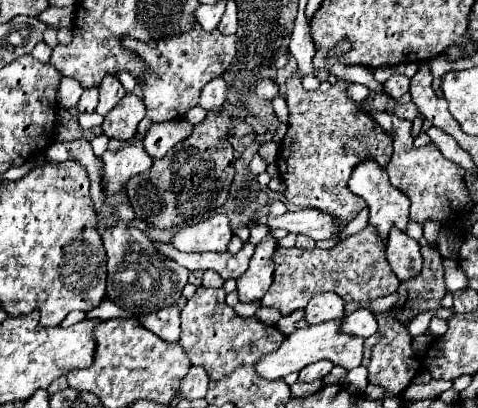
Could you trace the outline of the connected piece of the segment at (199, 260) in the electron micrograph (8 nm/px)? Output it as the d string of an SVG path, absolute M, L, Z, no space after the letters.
M155 241L153 245L157 245L159 253L165 253L165 257L171 257L173 261L181 263L185 269L195 271L195 269L213 269L217 271L223 279L237 279L247 267L255 245L253 243L245 243L243 249L237 255L229 255L229 253L201 253L201 255L193 255L193 253L181 253L175 251L169 243L159 243Z

